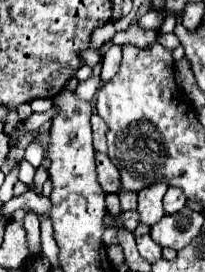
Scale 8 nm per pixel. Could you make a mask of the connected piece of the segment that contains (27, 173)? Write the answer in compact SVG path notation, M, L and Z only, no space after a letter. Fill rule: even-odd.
M22 161L22 165L20 165L20 171L18 171L18 179L20 181L24 181L24 185L28 183L30 185L30 191L34 191L34 167L28 163L28 161Z

